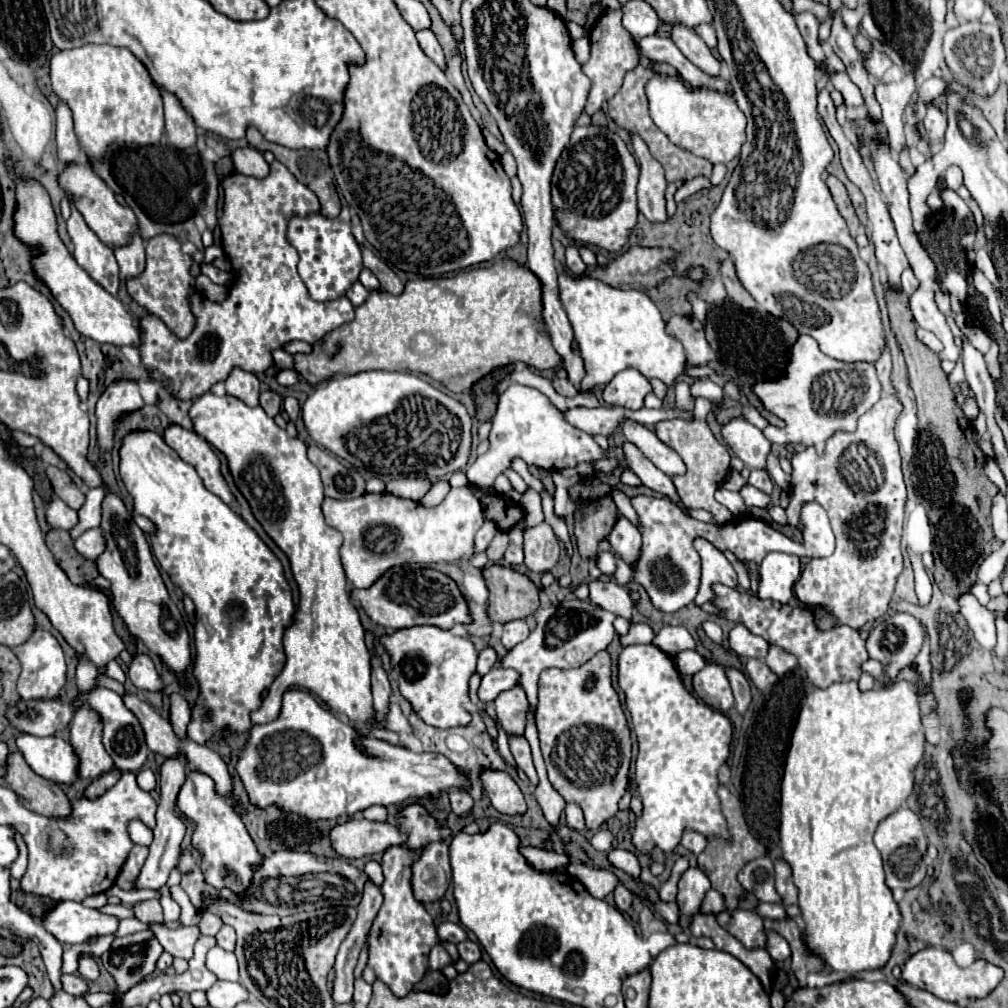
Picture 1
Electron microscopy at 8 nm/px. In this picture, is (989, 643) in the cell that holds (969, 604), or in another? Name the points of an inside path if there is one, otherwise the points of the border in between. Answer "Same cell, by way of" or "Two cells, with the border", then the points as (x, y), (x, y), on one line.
Same cell, by way of (985, 639)

